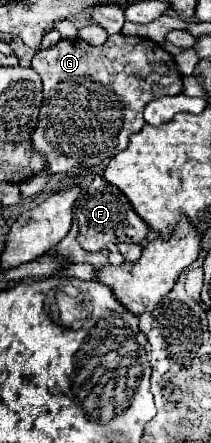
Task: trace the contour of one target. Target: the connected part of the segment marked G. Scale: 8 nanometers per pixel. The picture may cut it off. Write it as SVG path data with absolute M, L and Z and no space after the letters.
M115 34L115 36L109 36L109 40L103 44L103 46L89 46L85 44L83 40L79 38L73 38L73 40L61 40L57 42L53 48L49 50L41 50L33 56L31 60L31 66L33 70L41 76L43 80L43 96L45 96L45 102L41 104L41 112L39 112L39 124L33 132L33 148L43 152L47 156L47 168L45 172L51 172L51 174L57 174L57 172L75 172L75 170L83 170L83 168L91 168L91 166L99 166L103 160L111 160L117 152L125 150L127 148L127 142L129 142L129 136L133 132L139 132L145 124L143 120L143 108L149 100L155 100L155 98L161 98L161 96L175 96L175 94L181 94L181 72L173 60L173 56L161 48L157 42L149 40L149 38L139 38L139 36L125 36L125 34Z

